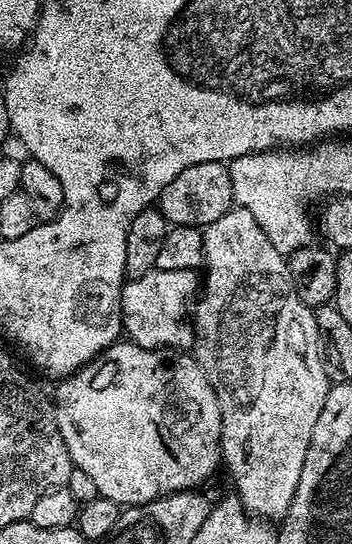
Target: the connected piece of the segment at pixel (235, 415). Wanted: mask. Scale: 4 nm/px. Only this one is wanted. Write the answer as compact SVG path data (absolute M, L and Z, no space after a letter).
M235 206L228 213L224 213L224 217L220 217L220 221L212 221L202 231L202 240L204 241L202 258L206 279L204 275L204 282L200 287L202 300L199 301L198 308L195 306L192 311L194 333L192 354L198 360L200 369L204 369L210 382L210 388L214 390L214 396L218 399L218 408L222 418L222 454L220 459L224 464L224 471L226 467L231 481L234 482L235 488L233 487L233 490L236 492L238 500L247 512L262 521L281 521L292 505L296 485L300 485L300 469L304 469L304 457L308 453L308 445L312 441L312 429L316 429L316 421L320 418L320 409L324 409L326 394L330 392L332 386L330 380L326 378L326 370L322 364L322 352L318 342L314 311L305 307L300 301L300 297L296 297L296 289L290 276L287 260L278 252L276 245L272 245L272 241L268 241L264 229L260 229L256 217L252 217L252 213L248 209Z

